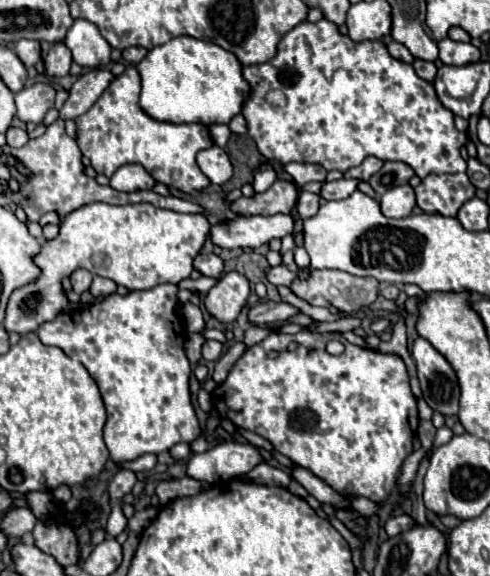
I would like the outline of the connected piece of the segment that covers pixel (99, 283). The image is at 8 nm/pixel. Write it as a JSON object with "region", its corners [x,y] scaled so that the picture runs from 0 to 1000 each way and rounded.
{"region":[[[194,479],[190,483],[190,493],[182,500],[182,507],[194,514],[194,517],[214,517],[222,510],[231,510],[239,503],[239,493],[222,483],[206,483],[206,479]]]}

